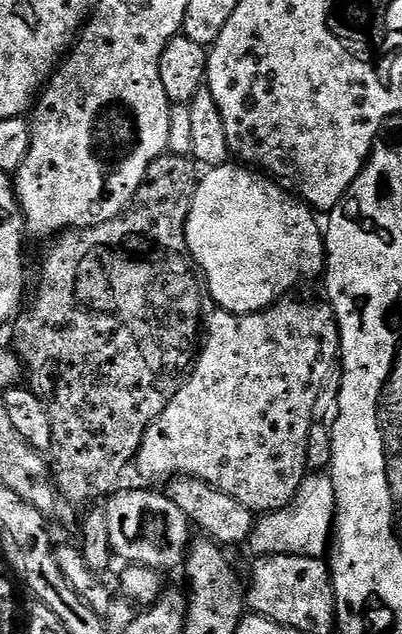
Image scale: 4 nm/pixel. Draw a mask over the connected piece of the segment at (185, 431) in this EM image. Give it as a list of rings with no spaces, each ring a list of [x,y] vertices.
[[[289,298],[287,301],[273,303],[264,311],[255,311],[252,315],[236,315],[232,311],[213,310],[206,319],[206,338],[200,348],[196,366],[192,368],[192,376],[184,382],[184,387],[173,397],[170,405],[149,425],[144,434],[144,440],[134,460],[135,470],[140,470],[144,479],[171,480],[173,477],[187,477],[201,479],[209,483],[218,491],[224,491],[230,497],[242,501],[246,509],[254,513],[267,513],[277,511],[286,505],[298,493],[305,475],[309,474],[310,464],[308,459],[308,435],[314,426],[312,414],[316,411],[316,402],[324,391],[324,382],[332,375],[332,366],[337,366],[341,358],[340,353],[340,325],[336,321],[336,313],[327,302],[299,303],[298,300]]]

